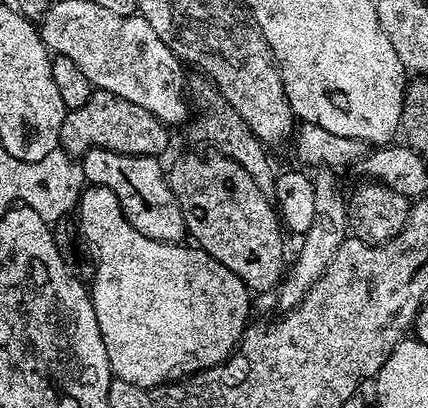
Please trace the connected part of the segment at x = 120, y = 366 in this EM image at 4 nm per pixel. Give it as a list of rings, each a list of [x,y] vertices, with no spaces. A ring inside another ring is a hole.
[[[88,184],[84,191],[80,193],[80,202],[78,205],[78,223],[80,233],[88,239],[88,245],[92,248],[92,255],[96,258],[96,277],[90,282],[90,295],[94,314],[98,318],[98,330],[102,330],[102,342],[106,342],[106,358],[112,367],[112,375],[115,379],[122,382],[130,382],[134,386],[143,388],[157,388],[160,384],[175,382],[184,379],[185,376],[191,376],[193,372],[201,372],[210,366],[220,364],[223,360],[235,353],[241,336],[244,335],[244,329],[250,323],[248,317],[248,308],[250,312],[250,290],[222,262],[218,262],[210,254],[206,254],[202,249],[189,246],[187,243],[167,244],[154,238],[146,238],[146,234],[138,234],[130,222],[122,214],[122,206],[118,206],[118,198],[114,198],[114,190],[110,190],[101,184]]]

